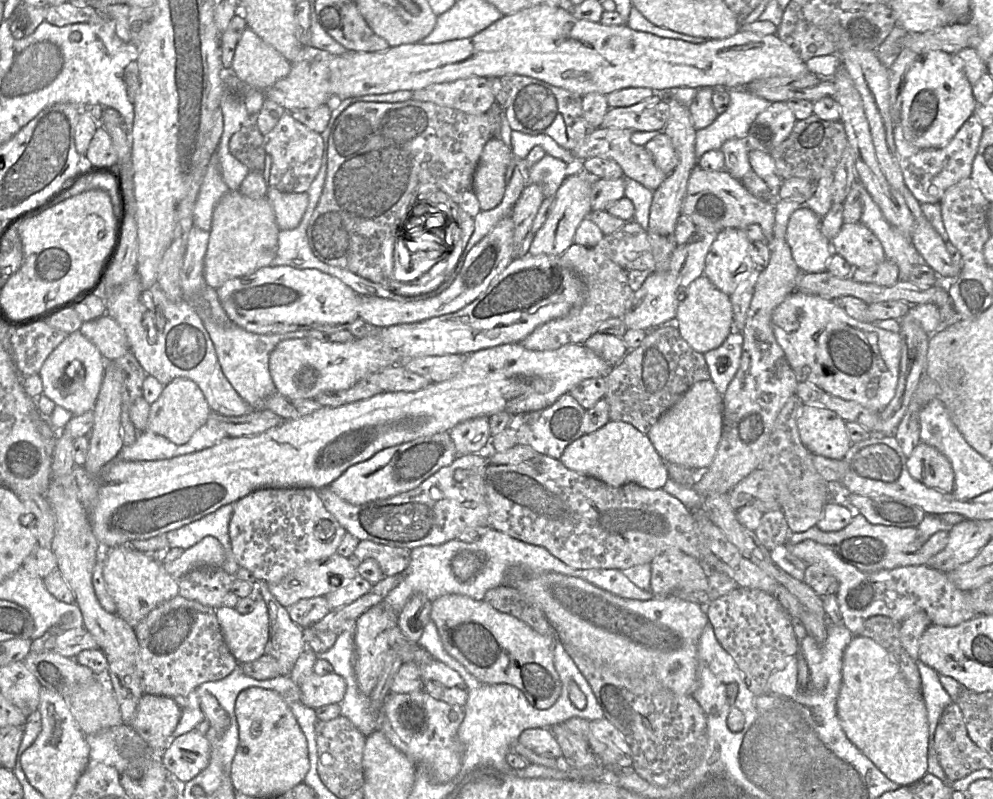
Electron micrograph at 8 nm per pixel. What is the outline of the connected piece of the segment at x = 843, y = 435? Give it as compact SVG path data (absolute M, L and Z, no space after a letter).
M804 404L797 416L797 428L803 445L826 458L843 460L852 444L846 421L824 407Z

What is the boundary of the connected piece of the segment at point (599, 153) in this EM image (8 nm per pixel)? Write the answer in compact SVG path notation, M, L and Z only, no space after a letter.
M596 128L589 130L586 136L570 152L579 161L593 157L609 158L616 161L622 168L624 177L631 178L653 192L665 181L668 175L664 174L655 164L645 146L639 146L631 141L635 132L630 129Z

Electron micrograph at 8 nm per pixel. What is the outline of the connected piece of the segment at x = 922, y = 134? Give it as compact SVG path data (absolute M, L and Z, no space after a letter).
M932 50L919 55L907 73L902 92L900 124L905 139L918 148L945 147L975 111L972 88L956 54Z

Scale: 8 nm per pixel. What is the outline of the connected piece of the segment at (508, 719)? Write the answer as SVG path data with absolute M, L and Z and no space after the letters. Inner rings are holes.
M430 620L424 627L418 644L426 649L434 659L443 662L457 671L463 678L468 689L468 699L464 706L465 716L458 729L458 737L464 746L460 777L478 765L488 765L504 774L515 774L520 778L565 779L564 771L551 768L541 768L536 765L527 765L521 769L513 769L506 762L506 755L520 734L529 728L547 728L565 722L573 717L584 718L588 721L604 718L603 710L598 703L591 686L581 673L577 665L565 650L565 646L555 641L553 645L554 665L559 675L562 691L557 701L548 709L537 709L532 706L522 691L506 683L485 684L474 677L459 661L446 652L440 639L435 623ZM573 681L585 695L586 706L577 708L570 699L569 685Z

